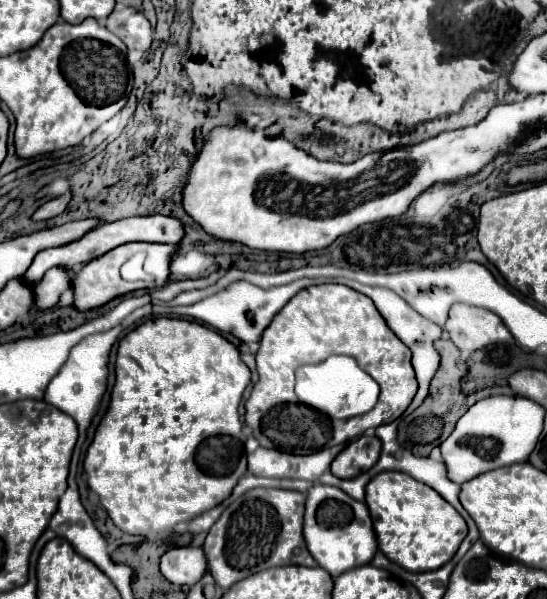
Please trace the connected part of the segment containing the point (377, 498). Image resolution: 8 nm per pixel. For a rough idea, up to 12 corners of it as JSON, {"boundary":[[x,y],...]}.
{"boundary":[[404,472],[366,486],[378,548],[408,572],[444,566],[464,518]]}

